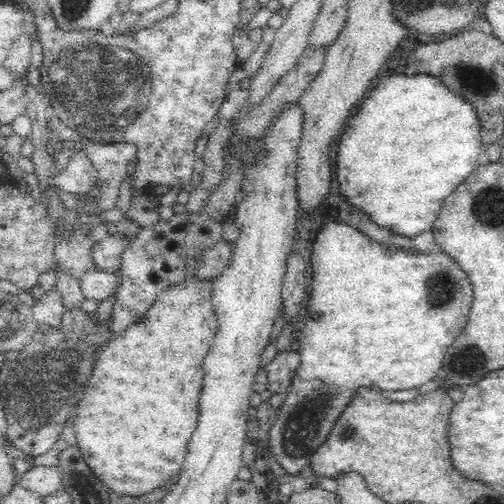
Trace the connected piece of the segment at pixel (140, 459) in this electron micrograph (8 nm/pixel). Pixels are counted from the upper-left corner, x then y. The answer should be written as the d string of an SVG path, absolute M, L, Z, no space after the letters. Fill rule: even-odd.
M197 274L189 275L182 282L168 284L160 294L156 294L148 310L145 311L144 315L140 316L140 319L136 323L130 324L116 340L108 342L100 354L96 353L98 360L95 358L94 362L92 362L92 370L94 372L92 372L92 378L88 380L88 384L90 384L88 392L84 394L84 398L80 399L82 400L82 406L76 406L74 430L77 445L82 451L84 460L90 465L90 468L107 488L112 489L118 496L140 496L151 492L153 489L162 486L162 484L166 484L182 468L186 454L188 454L188 444L190 444L199 420L200 409L198 408L198 404L202 388L205 388L204 376L207 374L206 370L204 370L204 359L210 345L214 342L218 329L217 317L215 316L211 302L212 290L212 280L201 278Z

